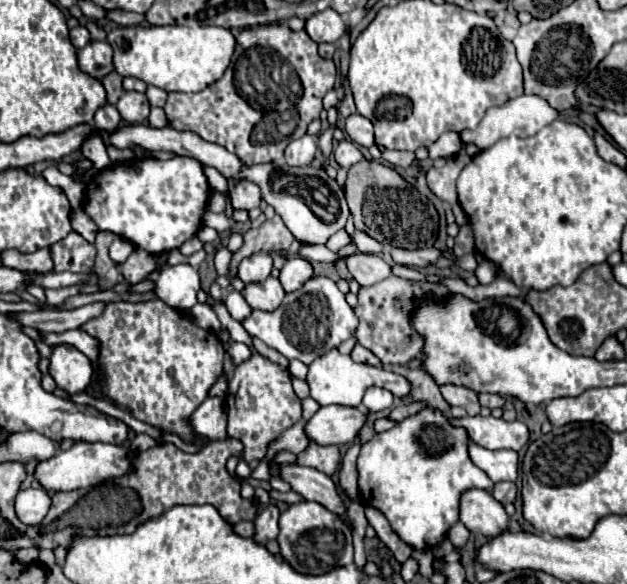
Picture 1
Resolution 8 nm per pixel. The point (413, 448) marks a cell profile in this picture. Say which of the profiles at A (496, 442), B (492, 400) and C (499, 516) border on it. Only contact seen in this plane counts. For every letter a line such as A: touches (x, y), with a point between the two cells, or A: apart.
A: touches (463, 427)
B: apart
C: touches (466, 491)

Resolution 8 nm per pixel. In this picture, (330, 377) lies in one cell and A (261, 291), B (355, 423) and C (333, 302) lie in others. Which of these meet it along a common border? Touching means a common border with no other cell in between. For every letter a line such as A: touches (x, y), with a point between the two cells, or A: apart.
A: apart
B: touches (341, 406)
C: touches (321, 354)

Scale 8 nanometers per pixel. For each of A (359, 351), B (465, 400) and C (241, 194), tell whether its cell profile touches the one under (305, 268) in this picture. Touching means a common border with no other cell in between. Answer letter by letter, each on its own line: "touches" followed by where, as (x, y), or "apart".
A: apart
B: apart
C: apart

